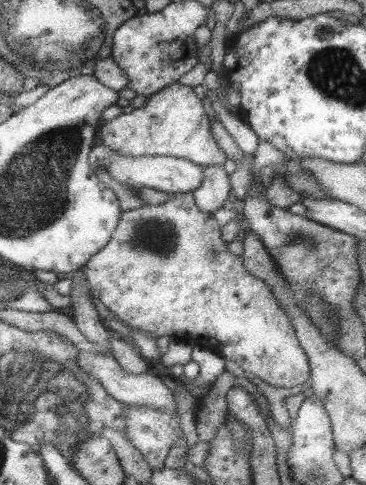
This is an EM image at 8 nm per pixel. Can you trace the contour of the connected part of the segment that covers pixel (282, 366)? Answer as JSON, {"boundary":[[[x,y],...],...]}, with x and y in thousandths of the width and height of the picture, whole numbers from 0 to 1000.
{"boundary":[[[527,396],[481,398],[464,406],[464,412],[445,419],[432,419],[429,423],[399,421],[380,427],[380,431],[333,435],[320,468],[303,493],[292,499],[292,505],[254,526],[254,530],[246,530],[246,536],[221,555],[238,573],[246,604],[276,621],[309,645],[317,658],[342,670],[358,672],[369,680],[383,678],[385,682],[410,687],[410,691],[426,691],[426,695],[470,693],[473,697],[484,695],[522,703],[538,695],[538,707],[530,707],[533,711],[587,715],[620,742],[642,744],[658,761],[664,759],[669,765],[702,773],[702,777],[710,777],[724,790],[746,794],[746,798],[806,798],[806,794],[833,790],[850,777],[847,748],[833,722],[822,715],[820,703],[811,699],[809,682],[795,670],[790,652],[760,627],[738,588],[705,571],[686,567],[669,555],[667,530],[637,524],[620,511],[623,501],[604,487],[604,466],[598,466],[598,458],[582,445],[571,443],[571,439],[555,439],[544,431]]]}

